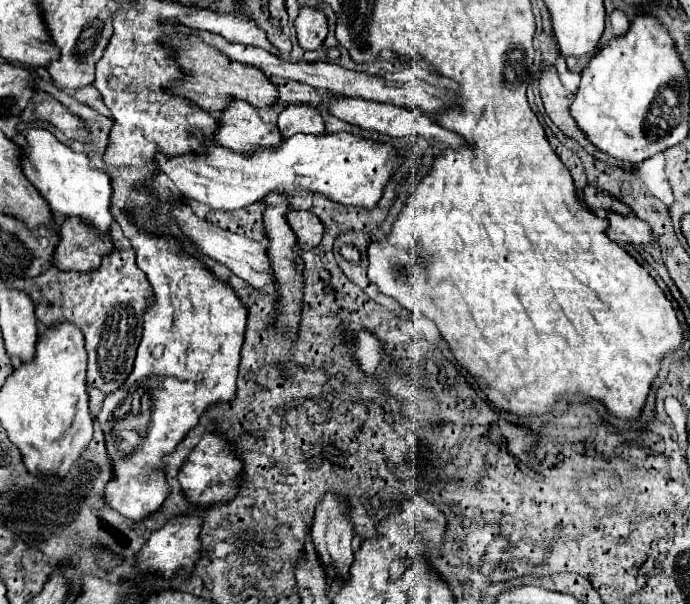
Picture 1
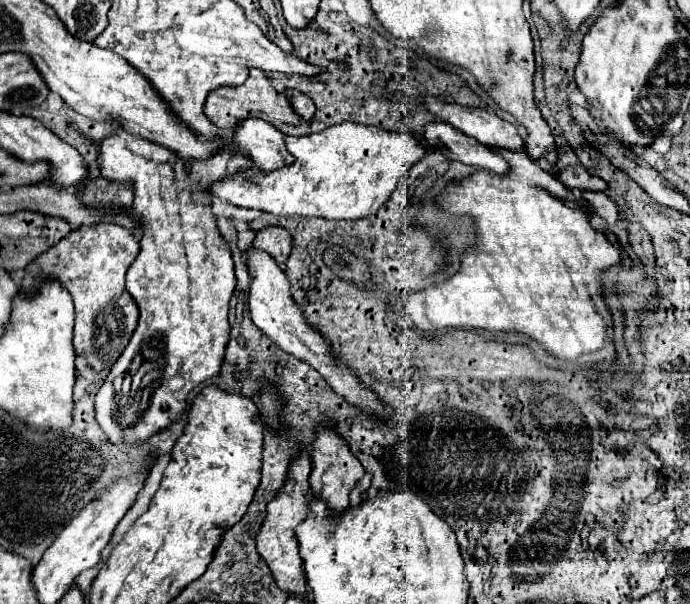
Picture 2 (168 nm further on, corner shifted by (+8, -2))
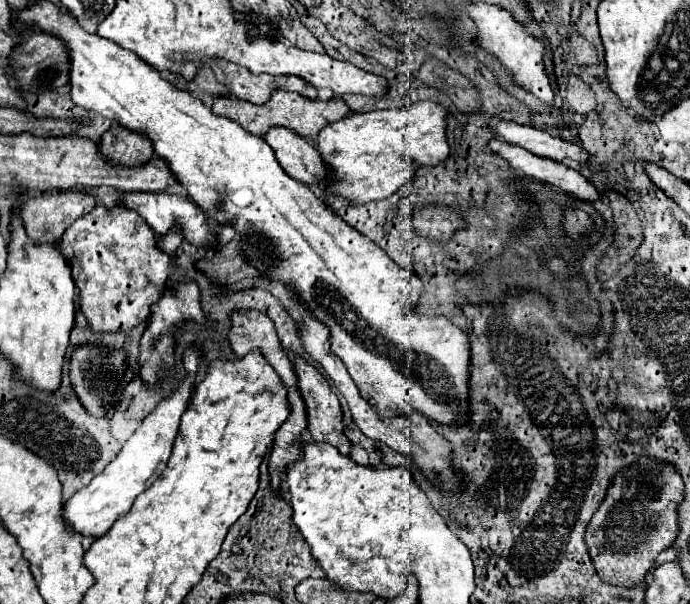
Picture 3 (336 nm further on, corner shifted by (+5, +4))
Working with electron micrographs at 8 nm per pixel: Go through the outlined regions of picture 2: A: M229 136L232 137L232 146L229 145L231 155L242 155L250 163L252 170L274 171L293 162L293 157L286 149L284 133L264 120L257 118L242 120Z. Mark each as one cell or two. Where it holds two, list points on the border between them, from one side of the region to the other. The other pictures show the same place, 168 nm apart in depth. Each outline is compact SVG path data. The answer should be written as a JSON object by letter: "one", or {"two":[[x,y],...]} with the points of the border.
{"A":"one"}

